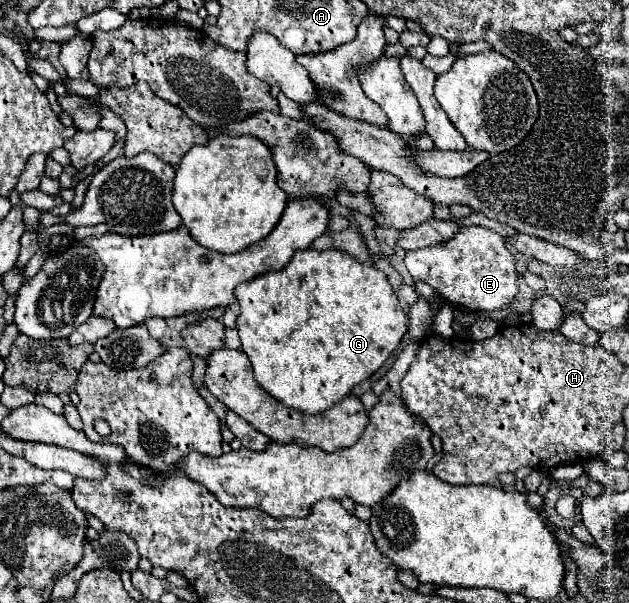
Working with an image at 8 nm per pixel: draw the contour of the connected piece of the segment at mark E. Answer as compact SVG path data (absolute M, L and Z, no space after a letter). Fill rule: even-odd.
M481 226L461 228L451 240L425 246L421 250L409 250L405 254L405 266L413 280L429 284L445 302L455 304L467 312L501 312L519 292L515 270L515 258L505 246L505 238Z

